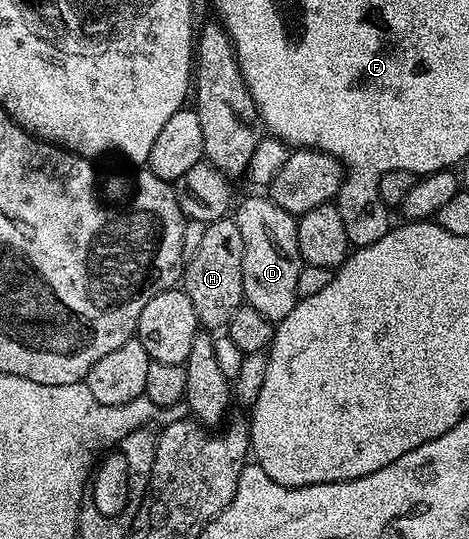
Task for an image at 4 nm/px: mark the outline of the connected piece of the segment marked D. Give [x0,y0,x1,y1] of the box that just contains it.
[234,193,302,325]

